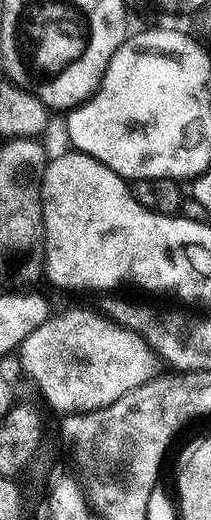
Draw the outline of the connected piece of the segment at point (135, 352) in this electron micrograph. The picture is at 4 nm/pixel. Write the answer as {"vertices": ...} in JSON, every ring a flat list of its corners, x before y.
{"vertices":[[78,307,63,315,53,314,40,329,28,333,16,358,23,373,61,413,98,411,112,405,124,393,154,378,160,366,160,359,140,336,95,310,81,311]]}

